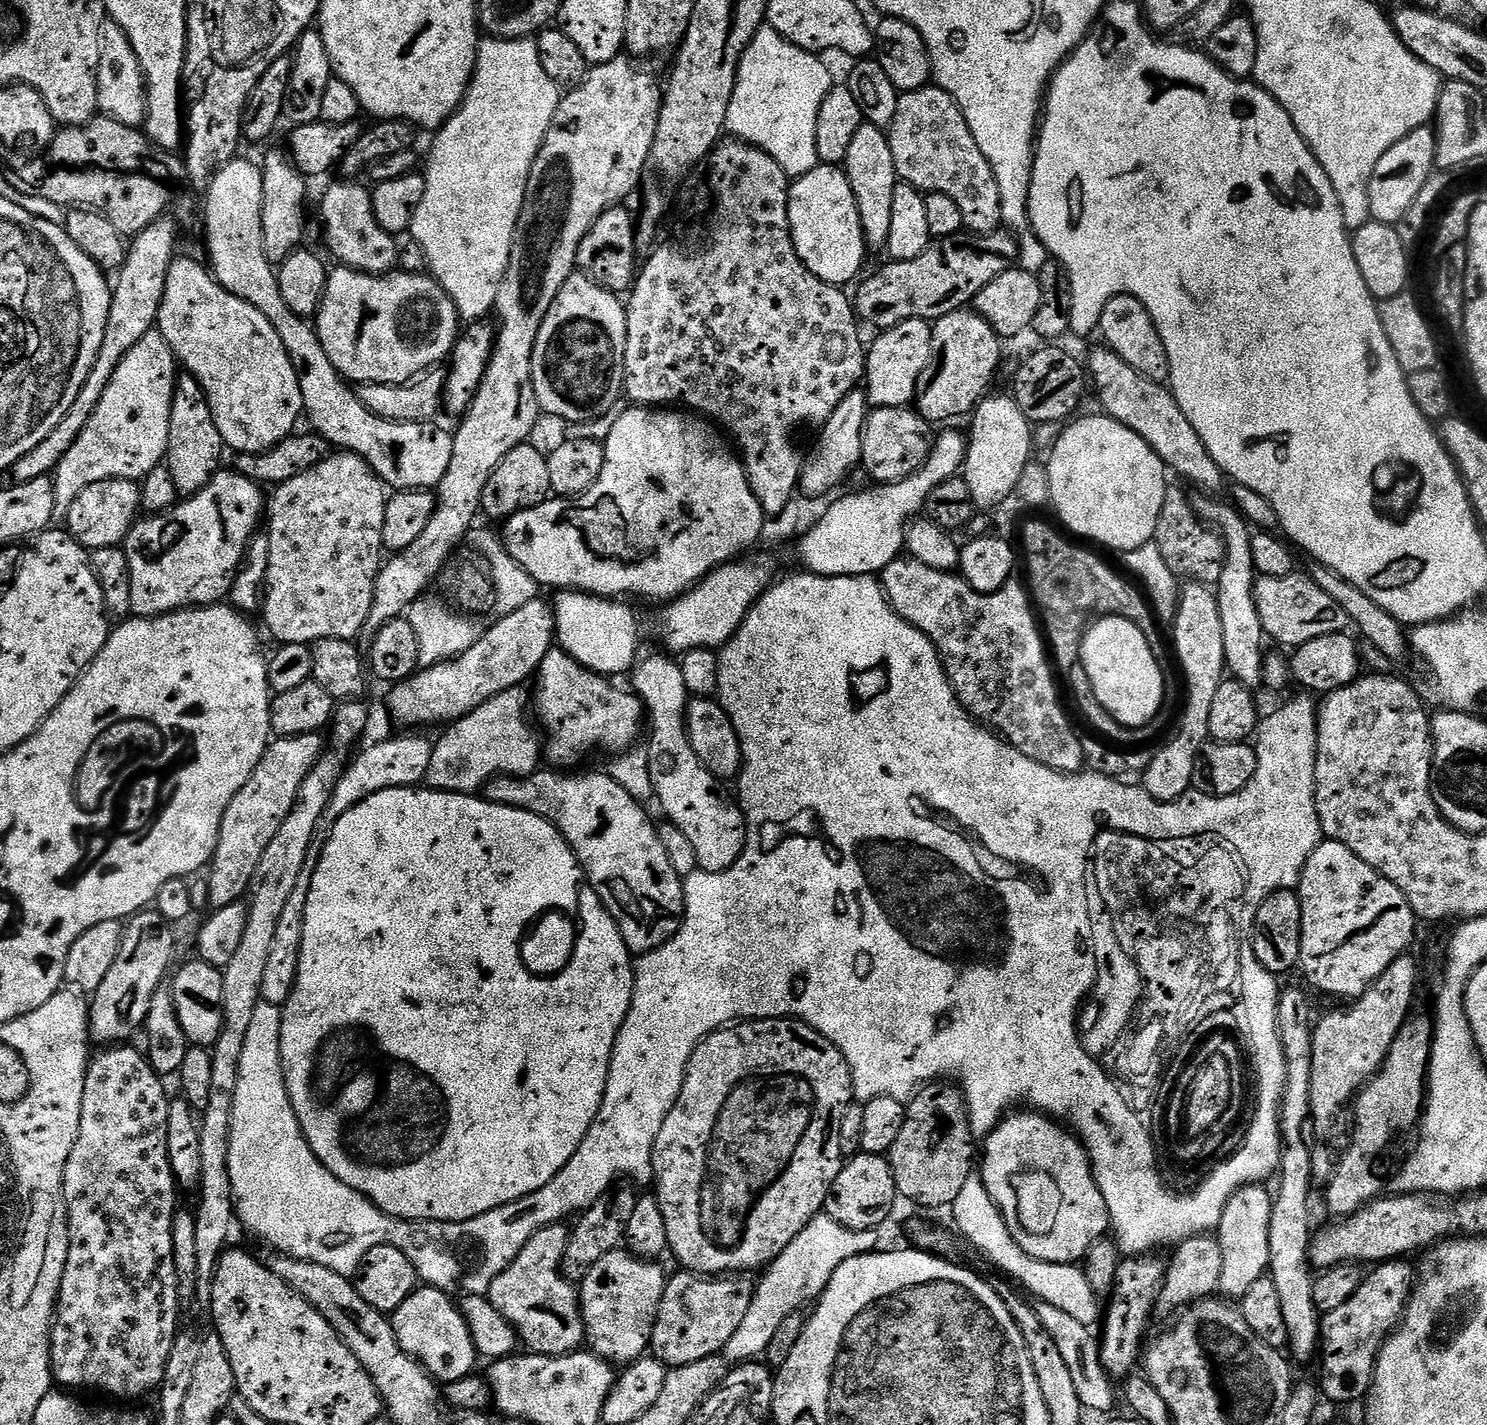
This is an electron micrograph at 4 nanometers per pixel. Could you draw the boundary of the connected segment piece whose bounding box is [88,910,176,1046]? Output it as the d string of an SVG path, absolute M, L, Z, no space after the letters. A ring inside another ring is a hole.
M155 910L138 912L124 924L124 937L118 950L118 958L114 958L114 966L110 966L106 978L102 978L102 986L98 986L98 990L90 996L88 1023L91 1039L95 1043L97 1040L100 1046L116 1046L121 1042L131 1041L128 1039L143 1029L144 1019L150 1010L150 1002L169 975L168 966L172 962L172 951L176 948L176 936L172 932L175 932L173 925L163 920Z

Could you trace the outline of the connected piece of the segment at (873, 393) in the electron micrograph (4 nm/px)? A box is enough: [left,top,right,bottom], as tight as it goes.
[863,320,932,408]

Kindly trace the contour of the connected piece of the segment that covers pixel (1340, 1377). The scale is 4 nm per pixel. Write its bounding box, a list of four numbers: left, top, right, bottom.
[1318,1259,1414,1404]

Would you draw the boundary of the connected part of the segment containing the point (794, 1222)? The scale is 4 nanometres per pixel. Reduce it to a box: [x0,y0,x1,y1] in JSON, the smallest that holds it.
[652,1018,853,1278]

